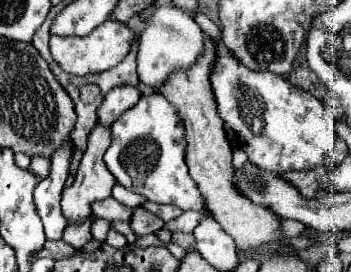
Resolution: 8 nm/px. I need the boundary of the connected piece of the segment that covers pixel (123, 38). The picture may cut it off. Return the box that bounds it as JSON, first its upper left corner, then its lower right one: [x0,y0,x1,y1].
[49,19,133,77]

